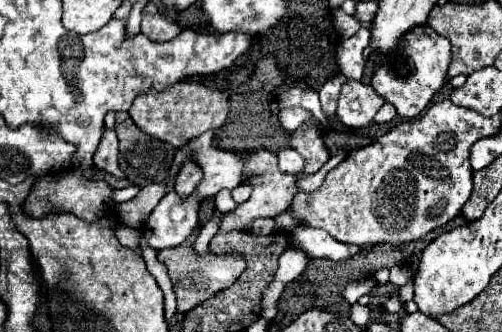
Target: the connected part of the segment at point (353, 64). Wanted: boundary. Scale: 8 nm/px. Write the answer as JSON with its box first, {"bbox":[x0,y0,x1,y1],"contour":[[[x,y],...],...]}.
{"bbox":[337,26,371,80],"contour":[[[361,26],[359,32],[347,40],[341,40],[339,44],[339,50],[337,50],[337,60],[339,60],[339,68],[341,72],[345,74],[347,80],[361,80],[361,74],[363,74],[363,66],[365,66],[365,60],[363,60],[363,48],[369,44],[369,38],[371,38],[371,32],[367,26]]]}

